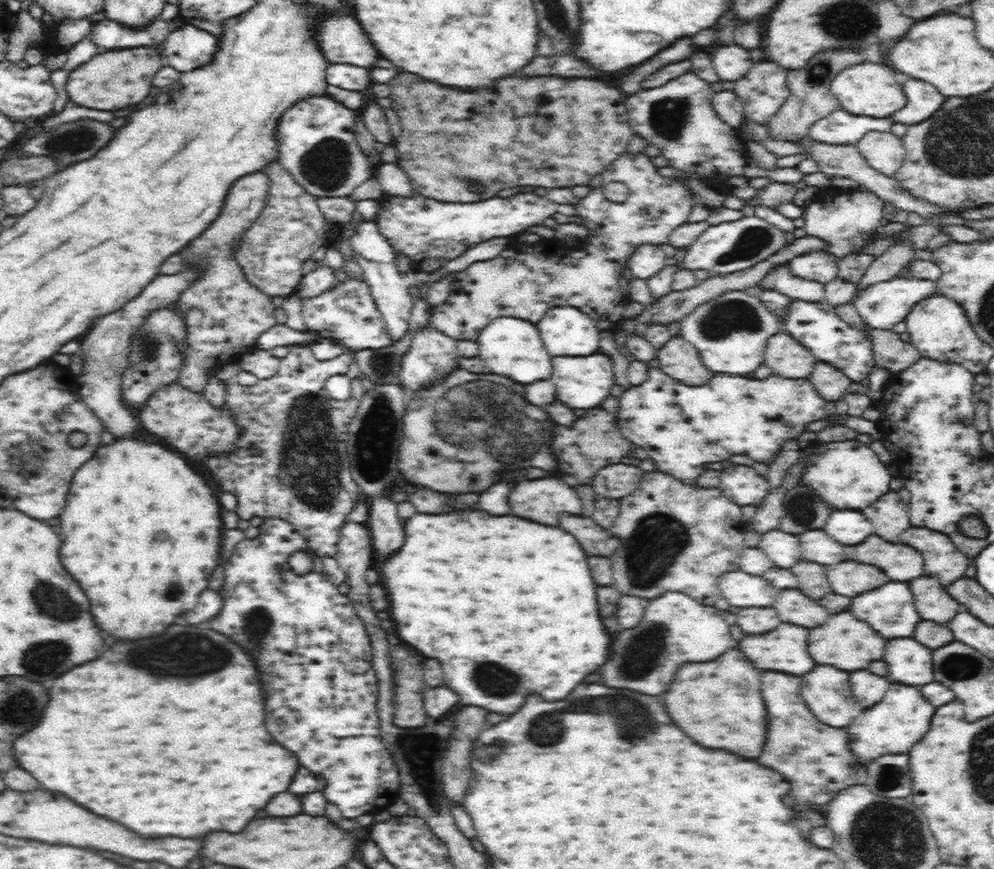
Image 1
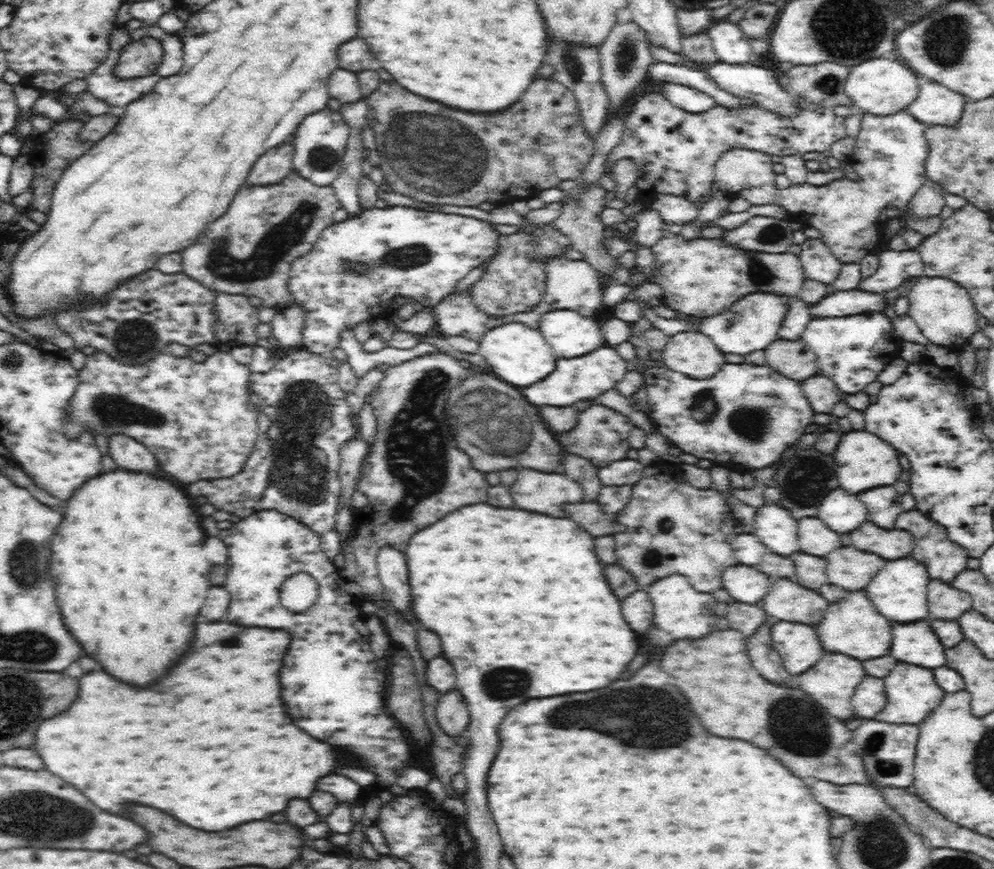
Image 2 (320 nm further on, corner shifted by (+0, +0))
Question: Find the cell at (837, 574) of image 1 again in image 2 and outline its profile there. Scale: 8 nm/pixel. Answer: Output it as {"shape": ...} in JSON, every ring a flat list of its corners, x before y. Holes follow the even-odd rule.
{"shape":[[854,546,838,548,826,556,830,584,846,590,860,590,868,586,868,580,884,566,884,560,870,552,860,552]]}

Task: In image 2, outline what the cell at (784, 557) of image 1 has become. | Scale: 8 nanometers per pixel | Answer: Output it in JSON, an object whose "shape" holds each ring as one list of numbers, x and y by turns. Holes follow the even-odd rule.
{"shape":[[766,501,756,508,753,527,755,535,770,552,790,556,798,550,796,542,796,519,779,503]]}

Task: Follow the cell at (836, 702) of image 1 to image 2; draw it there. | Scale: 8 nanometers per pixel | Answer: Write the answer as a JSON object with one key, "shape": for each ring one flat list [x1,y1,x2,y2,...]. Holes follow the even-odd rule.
{"shape":[[826,654,816,666,812,666,810,670,798,676,798,686,806,694,810,694,810,698,820,702,830,712,830,715,836,718,850,718,850,716,855,718,850,698,856,692,856,686,860,684,860,680,864,680,866,676,864,670,860,660,852,660,850,656,844,656,844,654,836,654,836,656]]}

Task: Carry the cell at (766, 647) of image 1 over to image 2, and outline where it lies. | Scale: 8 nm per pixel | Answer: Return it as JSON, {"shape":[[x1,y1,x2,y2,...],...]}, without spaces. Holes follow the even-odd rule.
{"shape":[[775,622,772,626,772,646,782,656,784,668,790,674,806,672,824,654,816,630,794,622]]}

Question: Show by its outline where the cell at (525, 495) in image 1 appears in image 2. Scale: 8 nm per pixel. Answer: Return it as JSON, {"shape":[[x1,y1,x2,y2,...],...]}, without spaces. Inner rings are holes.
{"shape":[[522,470,516,482,510,486,514,504,522,510,560,516,560,506,582,500,582,488,566,474,544,474,534,470]]}

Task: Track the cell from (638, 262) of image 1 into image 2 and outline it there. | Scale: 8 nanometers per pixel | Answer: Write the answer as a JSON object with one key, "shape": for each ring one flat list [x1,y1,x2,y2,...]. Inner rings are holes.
{"shape":[[650,207,633,214,631,220,634,241,640,245,651,247,666,234,664,219]]}

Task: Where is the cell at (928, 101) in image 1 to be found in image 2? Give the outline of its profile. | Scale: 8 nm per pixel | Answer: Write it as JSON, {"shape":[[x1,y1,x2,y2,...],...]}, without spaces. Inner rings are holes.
{"shape":[[921,82,916,98,905,108,916,120,929,126,954,125,964,114,968,99,936,82]]}

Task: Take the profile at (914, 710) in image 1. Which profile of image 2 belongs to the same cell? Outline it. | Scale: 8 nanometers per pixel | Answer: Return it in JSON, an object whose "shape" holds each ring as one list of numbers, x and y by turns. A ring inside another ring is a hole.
{"shape":[[896,664,883,679,886,701,884,708,872,719,892,724,920,724,942,702,947,694,939,688,934,673,928,668,912,668,912,664]]}

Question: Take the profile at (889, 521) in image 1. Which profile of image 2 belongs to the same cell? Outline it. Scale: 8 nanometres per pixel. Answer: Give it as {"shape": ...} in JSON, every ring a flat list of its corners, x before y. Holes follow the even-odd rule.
{"shape":[[874,488,872,492,860,492,858,496,868,508,868,520,880,528,894,528,898,514,902,512,900,494,894,488]]}

